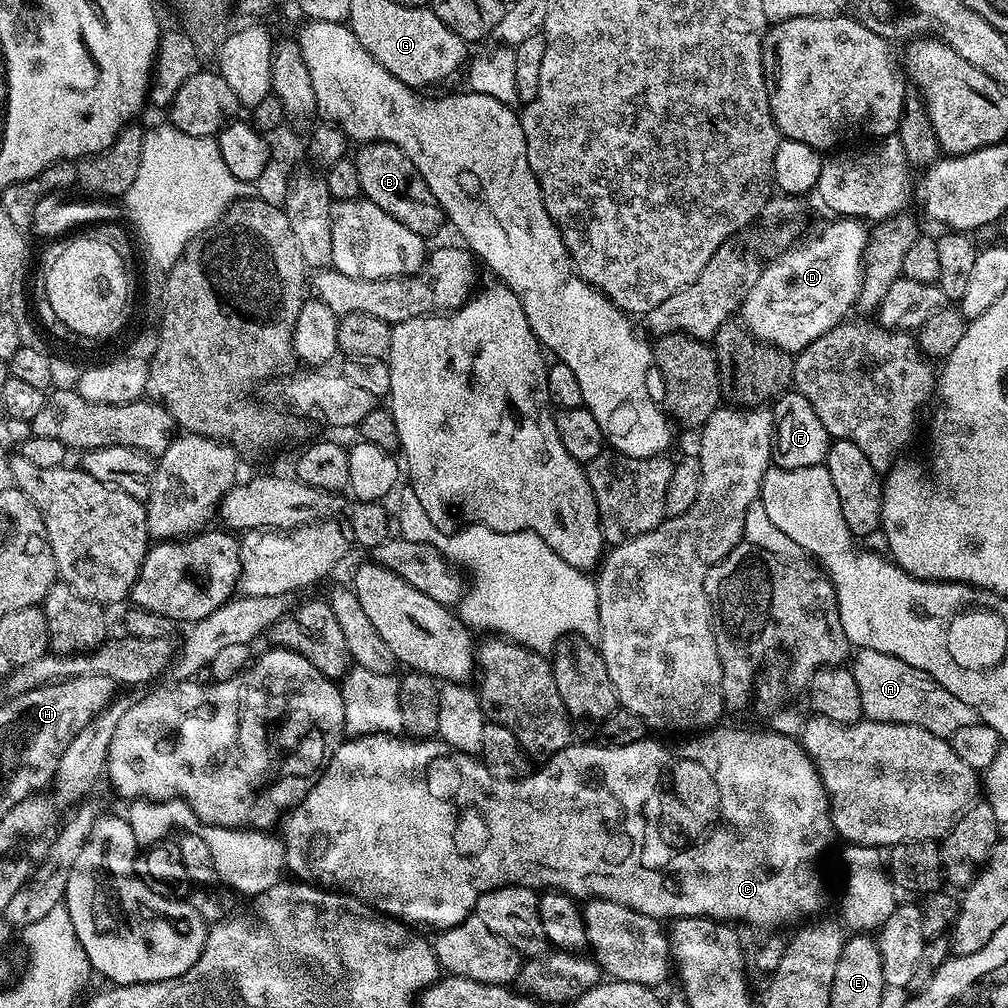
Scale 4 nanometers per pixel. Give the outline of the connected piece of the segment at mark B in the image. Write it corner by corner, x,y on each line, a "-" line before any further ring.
374,140
361,143
357,148
360,149
354,155
354,163
363,199
374,202
374,206
386,210
390,218
398,218
402,226
414,230
419,236
431,238
440,227
445,227
445,214
436,203
434,194
430,194
430,186
426,186
422,174
416,172
414,162
410,162
398,146

